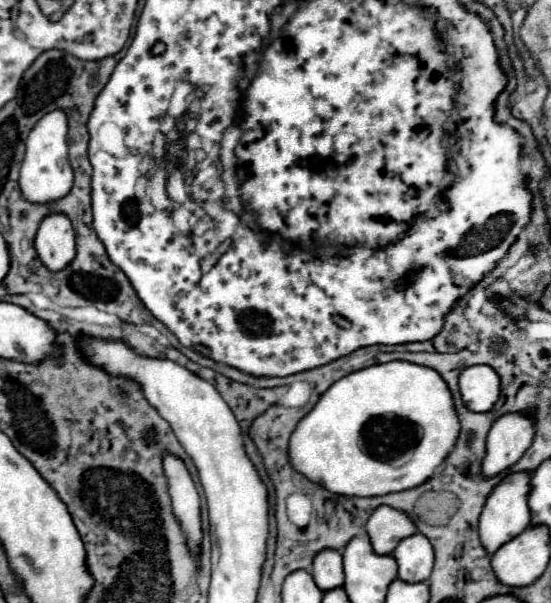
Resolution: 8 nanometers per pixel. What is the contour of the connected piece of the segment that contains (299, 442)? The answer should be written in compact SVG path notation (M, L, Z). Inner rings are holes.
M393 360L355 370L337 380L291 434L289 460L297 472L315 484L321 484L329 492L361 498L383 496L417 488L427 482L455 448L459 430L461 422L455 412L455 402L451 400L451 390L439 372L433 368L423 368L421 364ZM387 452L397 452L399 460L403 454L403 458L409 460L401 466L393 466L387 462Z

